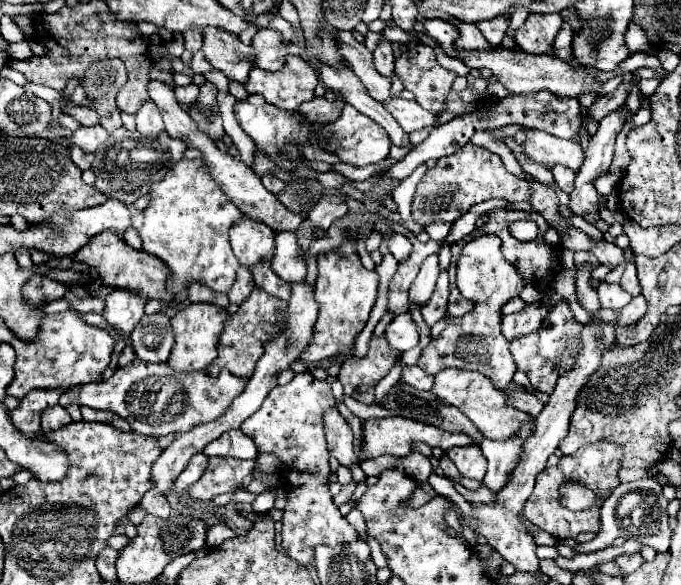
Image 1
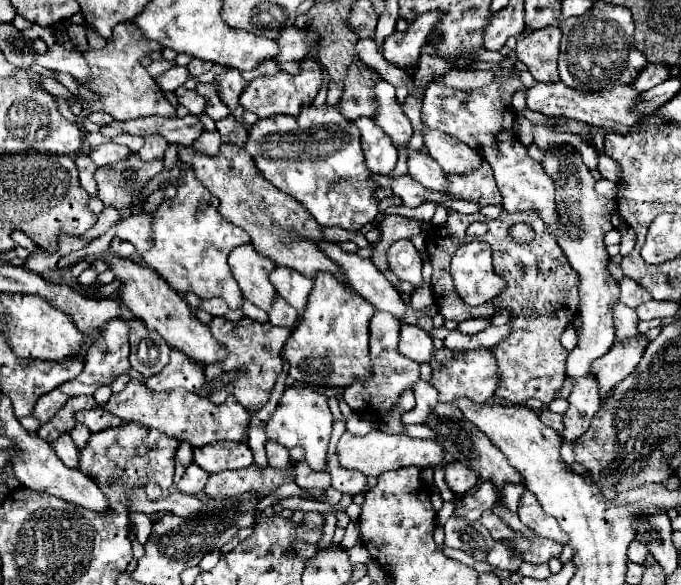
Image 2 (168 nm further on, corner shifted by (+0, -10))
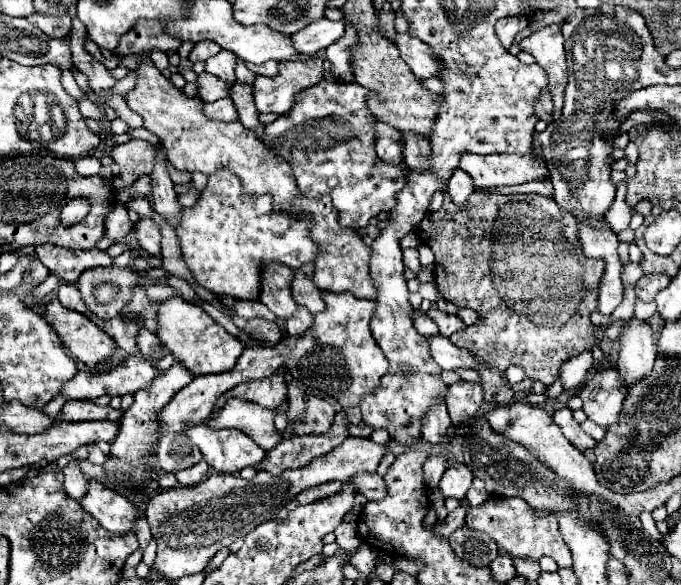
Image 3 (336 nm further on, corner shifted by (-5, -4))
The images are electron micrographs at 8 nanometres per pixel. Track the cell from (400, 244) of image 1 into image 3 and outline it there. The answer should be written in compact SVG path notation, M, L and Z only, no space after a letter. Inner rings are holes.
M405 248L405 250L403 250L403 262L405 262L405 268L409 268L409 270L417 272L417 270L419 270L419 266L421 266L417 248Z

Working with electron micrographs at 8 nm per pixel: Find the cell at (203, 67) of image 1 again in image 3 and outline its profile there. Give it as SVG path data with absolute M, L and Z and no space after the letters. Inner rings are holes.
M201 40L201 42L197 42L197 44L195 44L195 48L191 50L189 60L191 60L191 62L209 60L209 58L211 58L211 56L215 56L219 50L221 50L221 46L219 46L219 44L215 44L215 42L211 42L211 40Z

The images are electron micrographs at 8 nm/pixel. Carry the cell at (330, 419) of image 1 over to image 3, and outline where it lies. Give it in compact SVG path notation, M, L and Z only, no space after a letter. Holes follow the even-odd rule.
M361 472L361 474L353 476L351 480L355 480L355 484L359 484L359 494L363 494L367 500L381 500L387 496L385 480L379 474Z

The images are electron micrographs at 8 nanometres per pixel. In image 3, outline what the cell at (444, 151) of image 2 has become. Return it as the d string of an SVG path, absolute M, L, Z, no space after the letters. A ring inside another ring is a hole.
M465 153L459 168L471 174L477 188L481 186L515 186L549 176L549 168L541 156L519 156L519 154Z

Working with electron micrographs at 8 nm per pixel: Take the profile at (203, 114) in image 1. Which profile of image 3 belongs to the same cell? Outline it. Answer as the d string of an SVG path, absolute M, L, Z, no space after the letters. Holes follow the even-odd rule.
M221 50L217 56L213 56L211 60L205 62L205 70L209 74L221 76L221 80L227 80L229 84L235 82L235 64L237 64L237 56L229 50Z

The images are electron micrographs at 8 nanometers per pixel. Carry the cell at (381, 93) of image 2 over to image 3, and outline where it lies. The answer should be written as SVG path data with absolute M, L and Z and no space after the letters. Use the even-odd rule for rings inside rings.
M407 132L407 136L403 136L403 144L407 168L425 170L431 164L431 146L423 140L423 136L411 136L411 132Z

